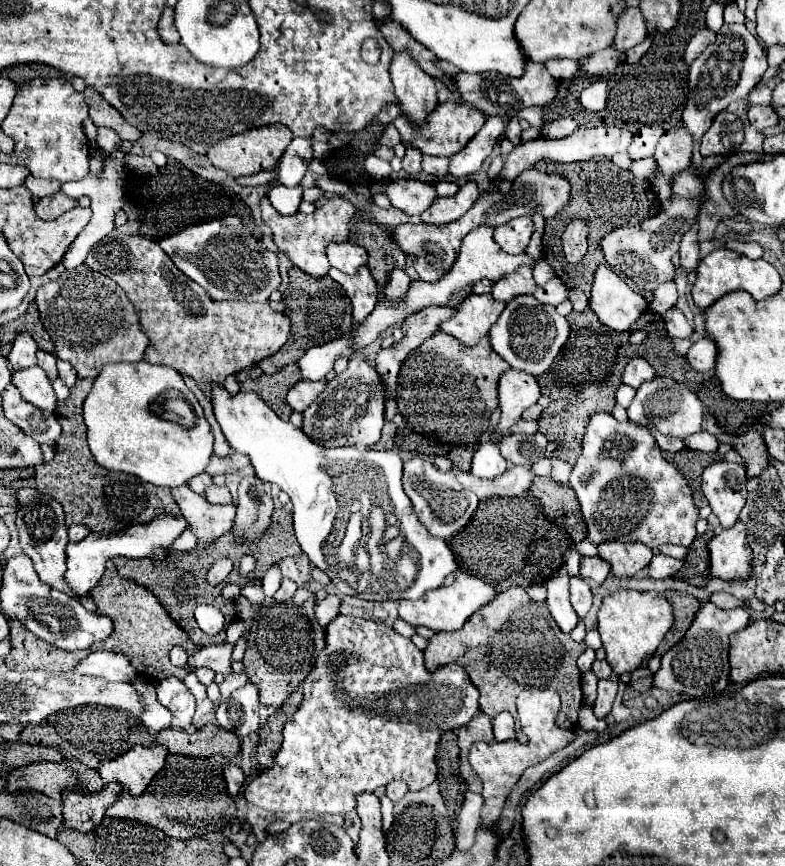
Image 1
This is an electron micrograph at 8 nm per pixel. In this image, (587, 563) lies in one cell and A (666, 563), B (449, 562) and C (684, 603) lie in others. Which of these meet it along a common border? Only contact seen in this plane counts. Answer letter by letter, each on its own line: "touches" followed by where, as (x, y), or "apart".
A: apart
B: apart
C: apart

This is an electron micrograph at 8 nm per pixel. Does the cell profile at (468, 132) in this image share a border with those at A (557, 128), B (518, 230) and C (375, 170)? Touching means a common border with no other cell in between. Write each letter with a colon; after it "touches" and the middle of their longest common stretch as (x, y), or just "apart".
A: apart
B: apart
C: apart

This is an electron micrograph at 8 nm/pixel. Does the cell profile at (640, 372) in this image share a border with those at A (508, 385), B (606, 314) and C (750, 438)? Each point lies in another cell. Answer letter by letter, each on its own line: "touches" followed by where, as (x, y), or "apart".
A: apart
B: apart
C: apart

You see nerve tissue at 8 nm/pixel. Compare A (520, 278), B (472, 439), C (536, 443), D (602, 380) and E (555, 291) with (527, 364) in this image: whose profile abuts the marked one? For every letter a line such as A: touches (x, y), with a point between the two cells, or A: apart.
A: touches (517, 295)
B: touches (497, 353)
C: apart
D: touches (561, 347)
E: touches (543, 302)

